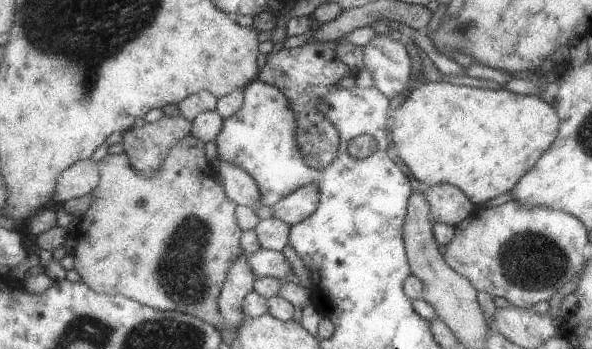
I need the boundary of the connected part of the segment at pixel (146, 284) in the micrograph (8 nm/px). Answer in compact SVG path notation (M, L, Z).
M190 133L184 135L181 140L176 141L166 152L159 170L147 178L136 173L128 165L124 152L117 155L106 154L97 161L97 166L99 178L96 187L89 193L91 195L90 205L81 215L82 219L79 219L78 229L80 231L78 233L80 235L78 235L77 247L72 254L73 270L80 276L79 282L95 293L122 295L157 310L176 310L177 312L191 315L204 323L210 324L218 331L221 327L221 321L217 308L217 297L227 275L227 269L232 261L236 259L236 256L239 256L239 253L242 252L238 243L241 230L236 225L236 218L234 217L234 207L236 205L225 196L222 186L214 182L215 170L211 167L206 156L204 156L204 142L196 139Z

